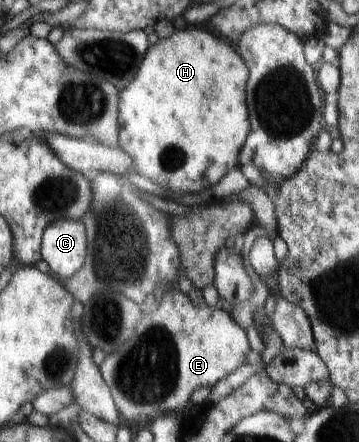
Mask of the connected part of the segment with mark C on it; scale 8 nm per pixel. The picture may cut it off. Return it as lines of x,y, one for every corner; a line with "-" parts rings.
80,220
56,221
44,231
41,257
54,277
72,278
82,266
88,253
88,234

